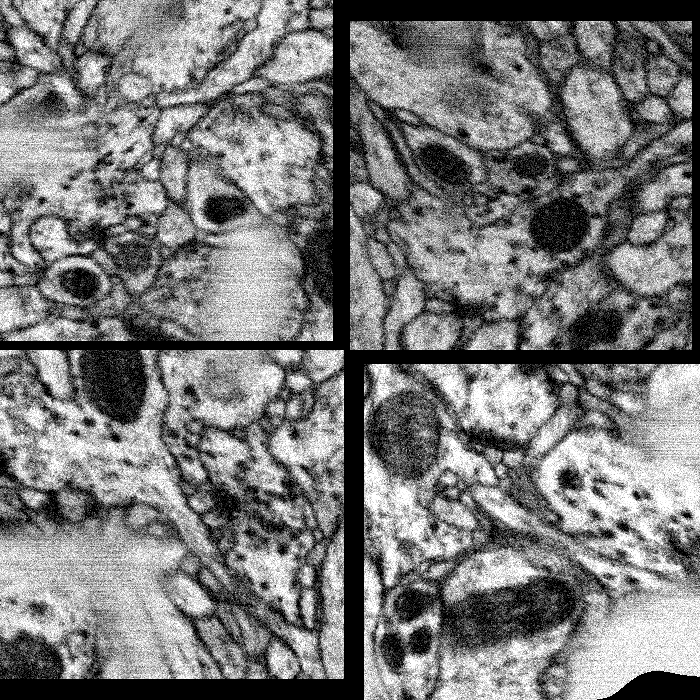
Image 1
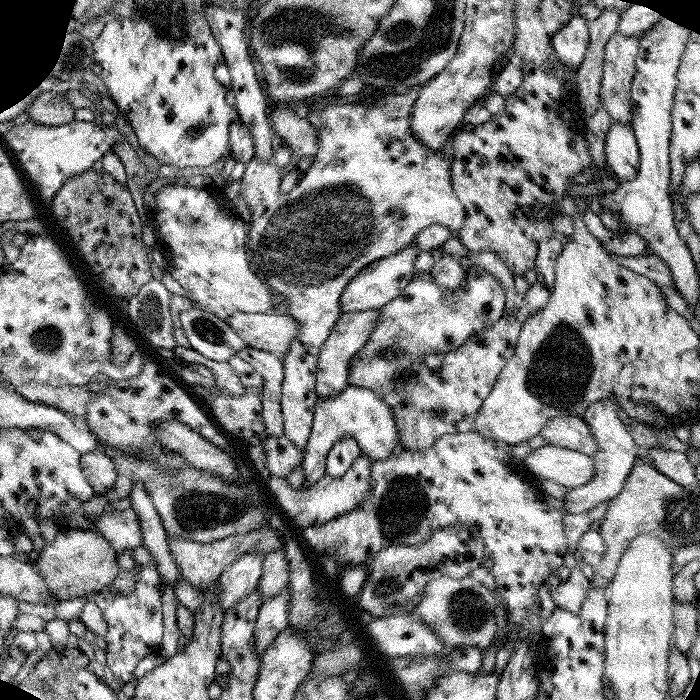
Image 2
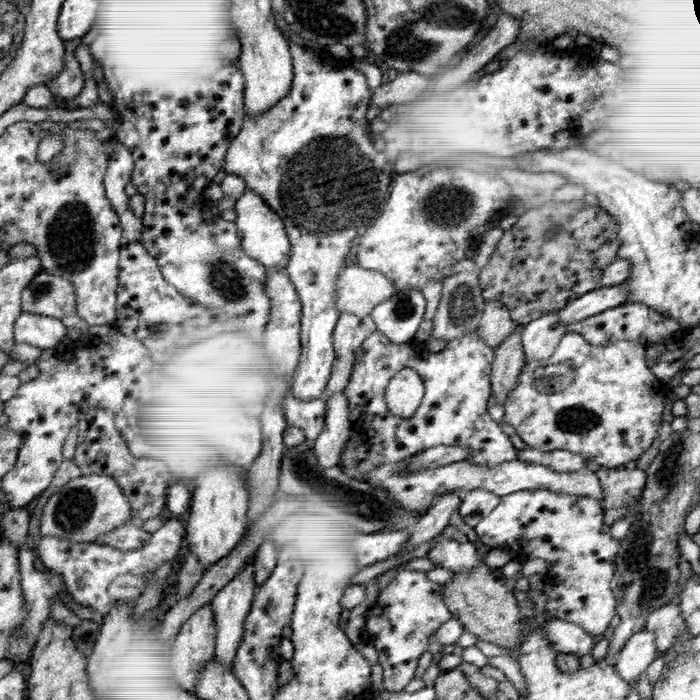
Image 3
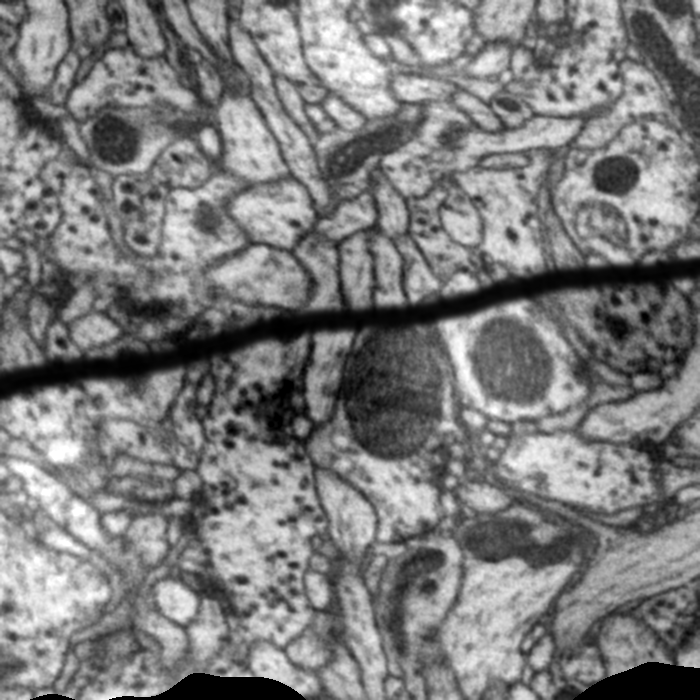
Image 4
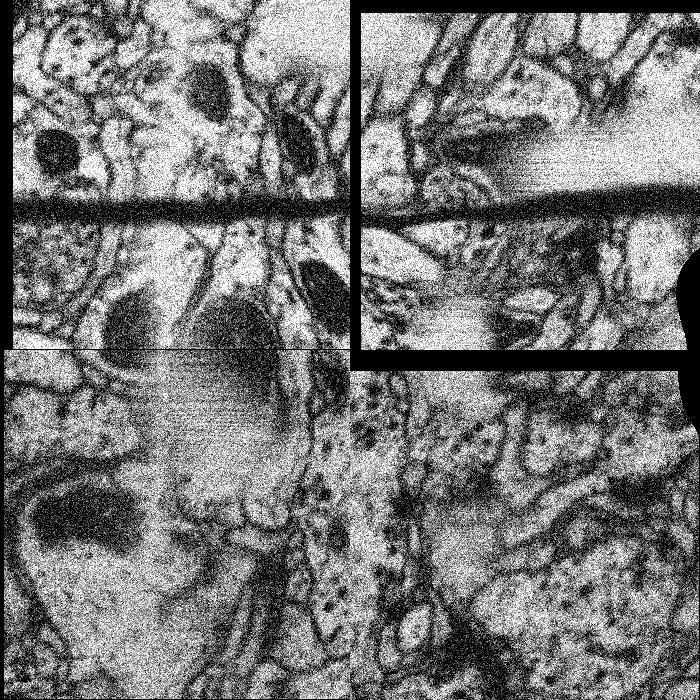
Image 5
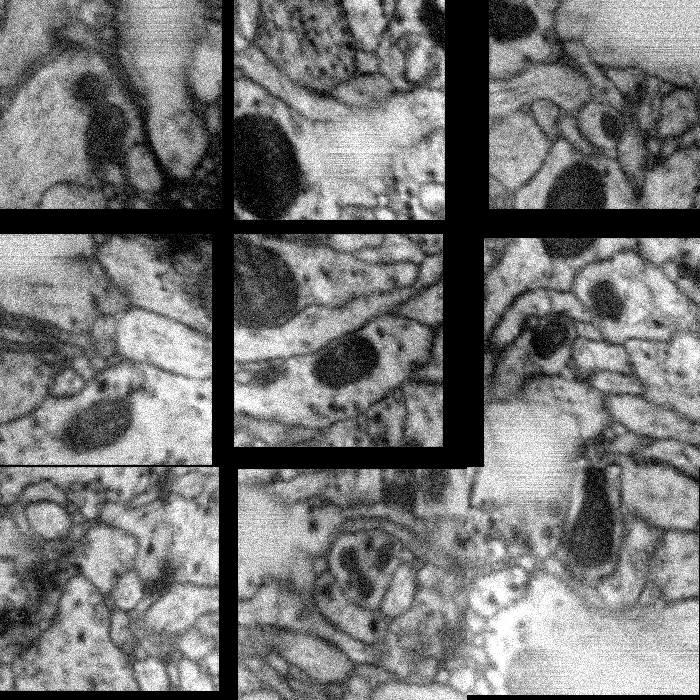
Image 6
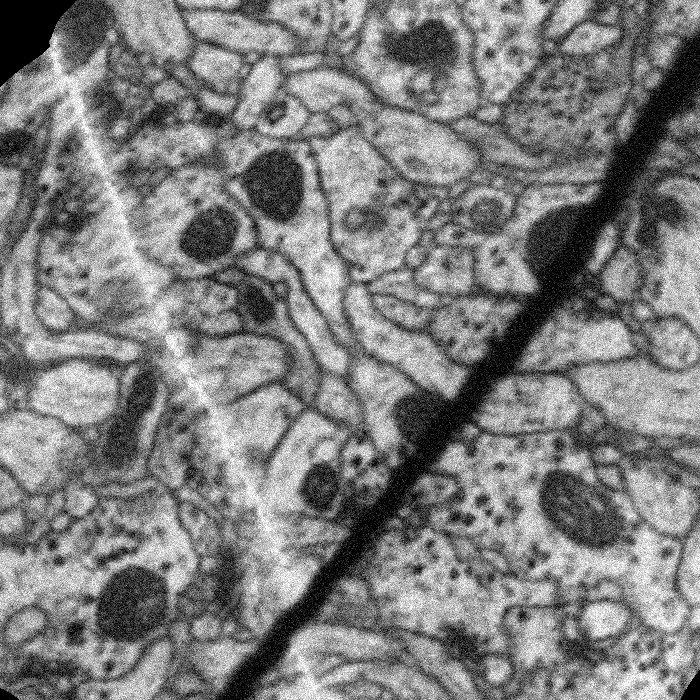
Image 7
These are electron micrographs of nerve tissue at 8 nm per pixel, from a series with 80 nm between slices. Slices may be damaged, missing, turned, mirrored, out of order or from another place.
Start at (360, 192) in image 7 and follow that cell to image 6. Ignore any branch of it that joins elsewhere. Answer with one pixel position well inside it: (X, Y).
(509, 148)

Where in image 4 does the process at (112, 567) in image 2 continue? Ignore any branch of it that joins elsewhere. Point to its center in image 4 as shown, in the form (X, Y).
(507, 1)

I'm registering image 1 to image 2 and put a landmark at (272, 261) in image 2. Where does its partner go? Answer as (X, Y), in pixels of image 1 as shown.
(432, 408)

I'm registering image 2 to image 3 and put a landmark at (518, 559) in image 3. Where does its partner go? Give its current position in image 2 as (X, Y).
(41, 512)

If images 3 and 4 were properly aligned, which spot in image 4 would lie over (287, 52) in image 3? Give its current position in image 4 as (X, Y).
(373, 541)

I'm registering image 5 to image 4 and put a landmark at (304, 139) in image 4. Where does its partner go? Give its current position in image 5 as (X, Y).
(329, 117)

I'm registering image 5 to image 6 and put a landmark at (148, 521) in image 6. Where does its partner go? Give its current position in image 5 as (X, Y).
(433, 517)

